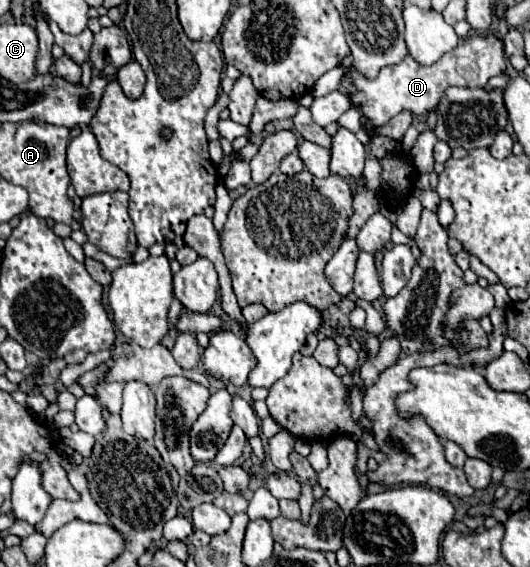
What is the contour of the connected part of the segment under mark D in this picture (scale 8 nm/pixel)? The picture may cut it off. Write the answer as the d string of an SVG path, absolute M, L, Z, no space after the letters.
M488 33L488 35L472 35L460 41L456 49L452 49L448 55L444 55L438 63L432 67L418 65L410 55L400 63L392 67L384 67L376 79L362 79L352 69L346 69L354 77L354 85L358 87L356 95L350 95L354 105L362 105L362 113L368 119L370 125L382 125L400 111L408 109L416 115L422 115L426 111L434 111L438 101L444 95L444 89L448 85L462 85L462 87L484 87L490 77L496 77L504 73L504 45L502 41Z

